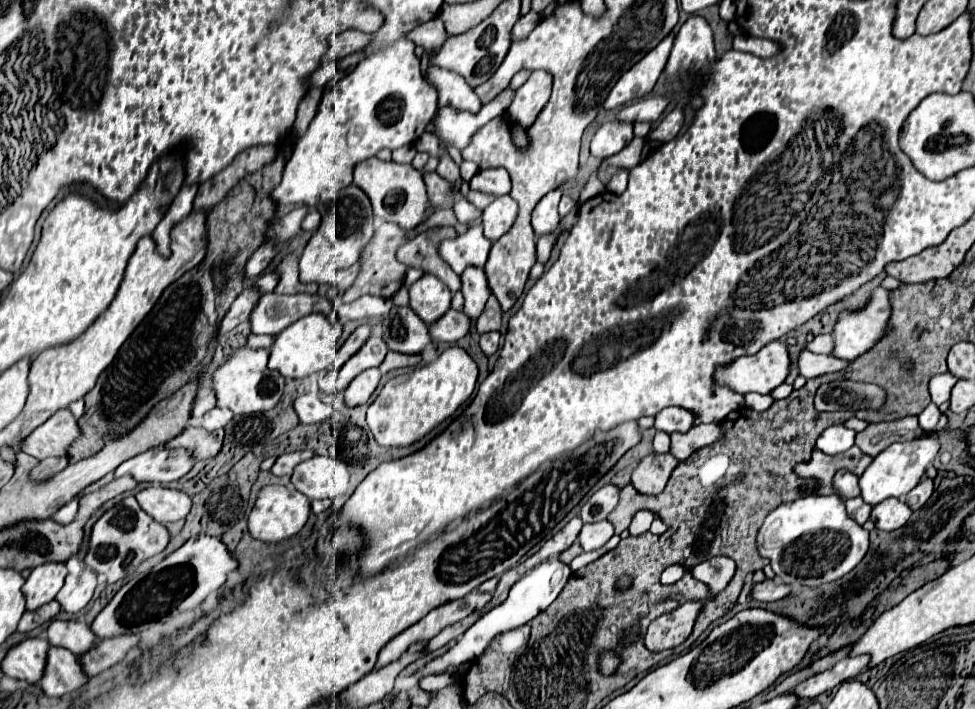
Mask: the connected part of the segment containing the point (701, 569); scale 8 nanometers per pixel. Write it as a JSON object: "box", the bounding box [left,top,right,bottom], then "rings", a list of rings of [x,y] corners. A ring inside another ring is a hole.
{"box":[689,556,735,594],"rings":[[[713,556],[713,558],[693,566],[693,570],[689,570],[689,572],[693,574],[693,578],[705,582],[713,594],[717,594],[733,578],[735,562],[731,558],[725,558],[725,556]]]}

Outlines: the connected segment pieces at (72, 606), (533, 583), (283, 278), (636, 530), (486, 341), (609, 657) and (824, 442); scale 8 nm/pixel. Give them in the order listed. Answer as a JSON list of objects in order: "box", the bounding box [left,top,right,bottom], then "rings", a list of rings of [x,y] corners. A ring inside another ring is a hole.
[{"box":[55,568,97,612],"rings":[[[85,568],[81,572],[69,574],[65,578],[65,586],[55,596],[55,600],[61,604],[61,610],[65,610],[65,612],[79,612],[93,598],[95,586],[97,586],[97,574],[93,574],[93,570],[89,570],[89,568]]]},{"box":[417,558,573,682],"rings":[[[557,558],[553,560],[545,560],[541,562],[539,566],[535,566],[531,572],[527,572],[525,576],[521,576],[515,586],[511,588],[509,596],[505,602],[501,602],[499,606],[495,606],[493,610],[489,610],[487,614],[483,614],[483,618],[479,618],[465,634],[463,638],[453,646],[449,648],[445,654],[433,658],[431,662],[425,664],[425,668],[417,674],[417,682],[423,678],[423,676],[431,676],[431,674],[443,674],[445,670],[449,670],[451,666],[459,666],[461,662],[467,662],[467,660],[477,660],[485,648],[489,646],[489,642],[493,642],[493,638],[497,638],[497,634],[503,634],[507,630],[513,630],[521,624],[527,624],[531,618],[535,618],[541,610],[545,610],[557,596],[559,592],[563,590],[563,586],[566,585],[567,581],[571,577],[573,572],[570,566],[563,563]]]},{"box":[275,252,319,294],"rings":[[[287,252],[281,262],[275,266],[279,274],[279,284],[275,286],[277,294],[295,294],[295,292],[317,292],[319,286],[313,284],[301,284],[299,282],[299,256],[297,252]]]},{"box":[631,510,655,536],"rings":[[[649,510],[637,512],[637,514],[633,516],[633,520],[631,520],[631,534],[633,534],[633,536],[639,536],[639,534],[647,532],[649,526],[651,526],[651,522],[653,522],[653,518],[655,518],[655,514],[651,514]]]},{"box":[481,332,499,356],"rings":[[[489,332],[489,334],[483,334],[481,336],[481,350],[491,356],[499,346],[499,332]]]},{"box":[601,652,621,674],"rings":[[[612,652],[601,655],[601,670],[603,670],[605,674],[613,674],[613,670],[617,670],[620,663],[621,660],[619,660],[617,655]]]},{"box":[817,424,855,454],"rings":[[[843,424],[839,426],[829,426],[817,440],[817,448],[825,454],[841,454],[853,446],[855,430],[845,428]]]}]

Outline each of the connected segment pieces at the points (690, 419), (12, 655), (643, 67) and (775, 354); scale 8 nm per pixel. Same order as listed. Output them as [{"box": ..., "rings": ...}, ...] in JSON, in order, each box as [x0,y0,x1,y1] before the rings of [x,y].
[{"box":[655,408,695,434],"rings":[[[665,408],[655,416],[655,428],[657,430],[665,430],[667,434],[671,432],[689,432],[693,422],[695,422],[695,414],[691,410],[685,408]]]},{"box":[3,638,49,684],"rings":[[[25,638],[19,644],[11,646],[3,660],[3,674],[23,680],[27,684],[39,682],[47,662],[49,642],[39,638]]]},{"box":[603,32,675,110],"rings":[[[669,32],[661,44],[657,44],[649,54],[645,54],[645,58],[641,58],[641,62],[637,62],[631,70],[627,70],[619,78],[619,82],[613,86],[603,106],[611,110],[649,94],[667,64],[673,42],[675,42],[675,32]]]},{"box":[713,342,789,394],"rings":[[[781,342],[763,346],[753,356],[735,358],[725,366],[717,366],[713,382],[717,386],[729,386],[731,390],[769,394],[779,386],[789,372],[789,354]]]}]

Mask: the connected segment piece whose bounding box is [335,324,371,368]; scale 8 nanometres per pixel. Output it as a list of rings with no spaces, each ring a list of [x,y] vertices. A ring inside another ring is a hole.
[[[361,324],[347,340],[345,340],[345,344],[339,348],[339,352],[337,352],[337,358],[335,358],[335,368],[341,368],[363,344],[365,344],[365,340],[369,338],[369,332],[371,332],[371,324]]]

